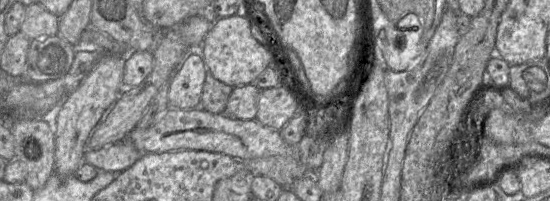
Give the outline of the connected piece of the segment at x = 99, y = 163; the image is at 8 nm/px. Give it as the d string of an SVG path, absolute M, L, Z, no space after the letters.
M121 141L97 150L87 149L84 162L98 170L121 173L136 163L142 154L130 141Z

